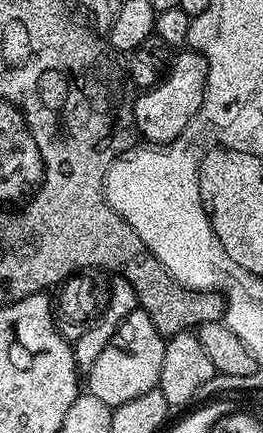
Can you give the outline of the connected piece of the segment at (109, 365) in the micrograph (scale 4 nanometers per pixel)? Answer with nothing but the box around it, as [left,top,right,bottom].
[85,309,165,407]

